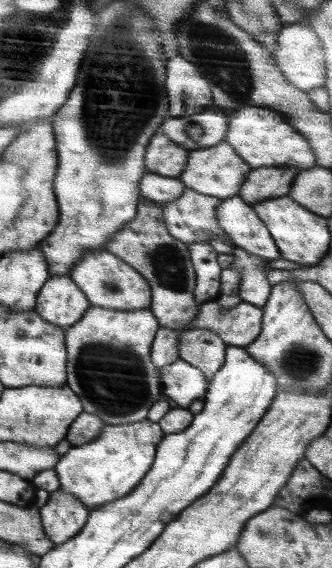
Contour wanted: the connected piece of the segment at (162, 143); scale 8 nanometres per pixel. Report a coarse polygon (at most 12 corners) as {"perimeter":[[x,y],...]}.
{"perimeter":[[156,134],[149,171],[180,177],[191,155],[172,137]]}

